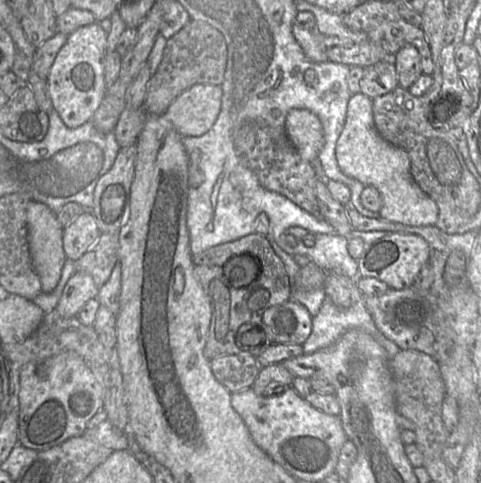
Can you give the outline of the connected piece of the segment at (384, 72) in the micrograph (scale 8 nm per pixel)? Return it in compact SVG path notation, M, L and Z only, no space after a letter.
M393 60L379 61L364 67L360 80L361 93L373 99L387 94L397 86L399 82Z

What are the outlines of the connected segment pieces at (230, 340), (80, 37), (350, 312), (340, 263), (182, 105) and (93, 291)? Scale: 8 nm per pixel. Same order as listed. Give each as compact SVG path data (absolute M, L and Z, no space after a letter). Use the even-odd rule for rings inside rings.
M252 233L237 240L218 244L193 256L195 275L208 297L212 317L204 349L205 356L212 360L226 354L248 351L257 357L274 344L273 332L264 324L264 311L292 298L291 280L281 258L276 254L266 235ZM249 254L259 264L258 277L247 287L237 289L228 282L224 265L232 257Z
M98 21L81 26L68 35L47 76L48 92L54 109L68 128L91 121L105 94L107 33Z
M326 296L318 314L312 319L312 332L302 344L303 354L311 354L332 346L343 334L352 329L362 330L376 338L389 359L401 350L378 331L364 300L343 308Z
M316 234L313 246L307 246L301 240L294 248L294 255L309 257L310 262L327 273L337 273L351 279L359 276L358 261L348 251L349 238L339 234Z
M195 84L180 94L163 115L182 137L201 136L217 120L222 94L221 86Z
M76 271L66 283L56 309L64 317L76 316L90 299L97 298L99 289L89 274Z

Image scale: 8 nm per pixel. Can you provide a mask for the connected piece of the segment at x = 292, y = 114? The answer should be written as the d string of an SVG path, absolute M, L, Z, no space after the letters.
M292 109L286 116L285 132L299 155L306 161L316 162L324 146L322 124L307 109Z

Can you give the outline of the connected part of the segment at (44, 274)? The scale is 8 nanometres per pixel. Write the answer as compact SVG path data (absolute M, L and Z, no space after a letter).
M29 201L27 229L33 268L40 278L42 292L50 293L57 286L67 259L62 244L63 227L47 205Z

